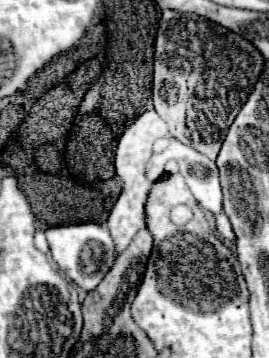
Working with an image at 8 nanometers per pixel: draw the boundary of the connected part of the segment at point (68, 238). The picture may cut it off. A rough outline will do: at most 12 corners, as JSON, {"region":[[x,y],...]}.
{"region":[[99,223],[49,227],[53,259],[85,291],[115,263]]}

